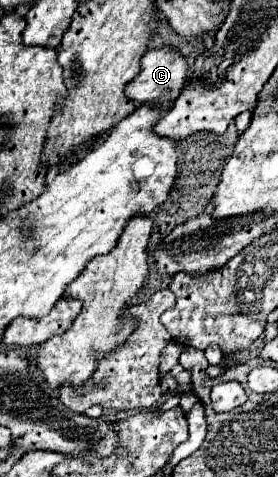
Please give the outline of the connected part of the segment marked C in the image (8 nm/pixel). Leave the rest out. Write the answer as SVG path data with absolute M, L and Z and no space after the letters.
M163 46L159 50L149 50L143 58L141 58L141 74L127 84L127 90L125 90L125 96L135 100L137 104L157 104L157 106L163 106L167 108L169 102L173 102L185 82L187 82L187 60L181 56L179 50L175 50L173 46Z

